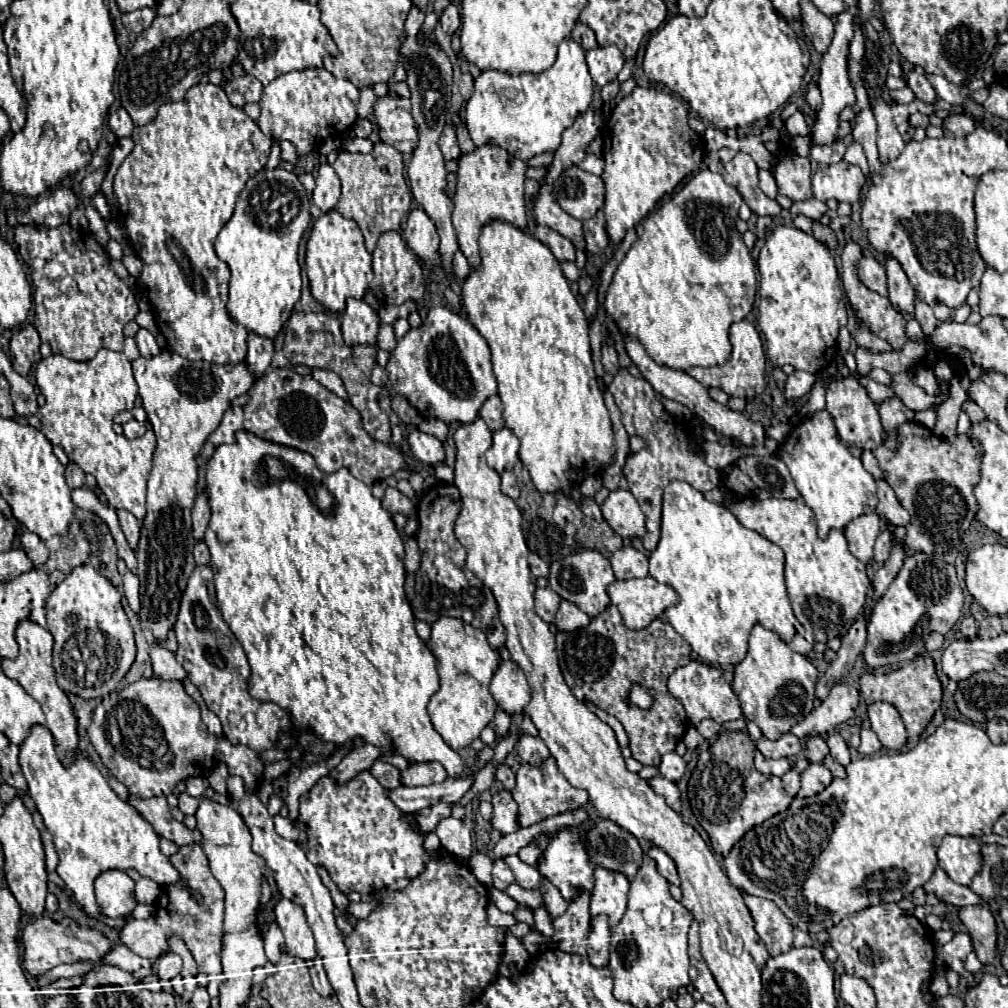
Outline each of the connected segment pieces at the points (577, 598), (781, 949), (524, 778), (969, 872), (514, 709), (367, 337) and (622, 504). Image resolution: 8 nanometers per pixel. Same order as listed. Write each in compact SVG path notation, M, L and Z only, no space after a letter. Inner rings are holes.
M584 549L584 551L578 551L570 557L564 557L556 563L550 565L550 587L566 601L574 603L578 609L582 609L586 615L590 617L596 617L600 615L608 605L610 605L610 597L608 597L608 591L606 587L610 583L616 581L614 573L612 573L612 567L610 567L610 561L604 559L598 551L592 551L592 549Z
M744 895L744 901L756 921L756 931L758 931L760 939L764 941L770 957L790 951L794 931L792 931L788 917L784 917L784 913L780 913L778 905L768 899L748 897L748 895Z
M552 757L546 759L542 767L520 765L516 773L516 787L512 789L512 797L518 805L518 825L520 827L530 827L538 821L544 821L550 815L574 811L574 809L580 809L584 803L588 803L588 795L582 789L576 789L566 781L566 777L558 771L556 761Z
M946 835L938 847L938 867L960 885L970 885L972 877L980 871L982 843L976 837Z
M502 661L490 681L490 695L498 703L498 709L508 715L522 713L530 703L530 685L522 669L514 661Z
M348 299L346 301L346 311L342 313L342 333L344 333L344 341L348 345L374 345L376 337L378 337L378 327L380 327L380 319L378 313L364 301L358 299Z
M614 491L602 505L602 515L622 539L642 539L646 535L644 513L630 491Z

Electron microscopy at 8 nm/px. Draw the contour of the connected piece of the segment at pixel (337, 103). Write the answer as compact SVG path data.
M318 67L290 71L276 77L264 87L258 127L272 139L294 143L296 153L302 155L318 149L318 145L324 143L326 137L342 137L352 129L358 119L358 97L360 93L350 81L332 77L332 73L328 73L326 69Z

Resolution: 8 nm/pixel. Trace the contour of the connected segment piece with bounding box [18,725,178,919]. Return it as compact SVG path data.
M34 725L20 745L18 761L28 781L28 795L34 799L36 809L44 817L46 829L54 839L60 857L56 871L74 891L74 899L90 917L100 919L94 897L94 879L102 871L126 871L132 867L142 877L160 885L176 881L178 871L168 857L160 853L158 835L152 825L110 789L104 775L82 751L76 751L70 767L64 767L54 751L54 739L48 727Z

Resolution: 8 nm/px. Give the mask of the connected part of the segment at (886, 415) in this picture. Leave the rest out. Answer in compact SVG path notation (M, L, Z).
M898 397L892 399L884 399L878 403L878 413L882 417L882 427L884 427L884 445L892 451L898 449L898 427L902 423L914 421L914 411L908 409Z

